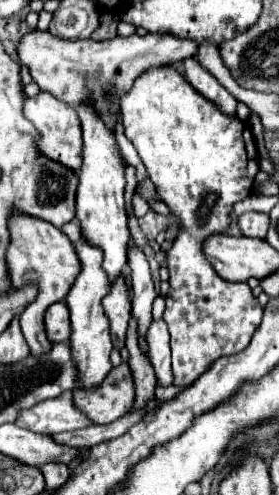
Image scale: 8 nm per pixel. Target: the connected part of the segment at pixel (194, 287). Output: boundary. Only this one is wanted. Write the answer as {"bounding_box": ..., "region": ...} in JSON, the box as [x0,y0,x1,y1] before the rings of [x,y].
{"bounding_box":[120,65,262,385],"region":[[[174,65],[152,67],[136,77],[132,89],[122,95],[120,109],[124,117],[124,135],[134,143],[142,163],[146,165],[148,177],[154,181],[158,195],[170,207],[172,215],[182,221],[184,231],[176,237],[172,249],[166,253],[170,271],[170,291],[166,299],[164,321],[170,329],[172,347],[172,373],[174,385],[192,385],[212,361],[222,355],[234,355],[250,343],[254,331],[262,321],[262,307],[258,305],[252,289],[248,285],[236,285],[224,281],[202,253],[202,241],[214,233],[222,233],[230,225],[232,205],[242,201],[252,193],[254,177],[258,167],[258,149],[250,131],[238,115],[230,117],[220,111],[218,105],[200,97],[198,91],[184,79],[184,75]]]}

